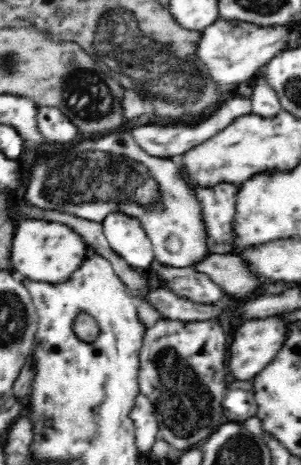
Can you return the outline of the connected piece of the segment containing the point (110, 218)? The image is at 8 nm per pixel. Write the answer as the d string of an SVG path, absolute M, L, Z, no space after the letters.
M109 213L102 221L102 228L113 251L130 267L148 271L155 261L154 249L142 223L123 213Z

